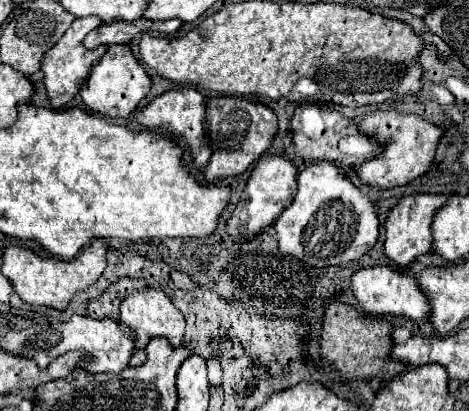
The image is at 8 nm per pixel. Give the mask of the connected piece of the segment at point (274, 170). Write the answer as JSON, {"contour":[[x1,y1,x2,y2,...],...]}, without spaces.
{"contour":[[261,158,261,162,257,162,257,166,253,168,247,186,243,190,243,194,247,194,247,200,241,198,239,204,235,206,231,218,227,220,227,234,231,236,231,240,245,240,249,236,257,236,263,228,271,226,277,216,281,214,281,210,289,208,289,204,293,202,293,196,297,194,297,168,295,164,291,164,287,158]]}

